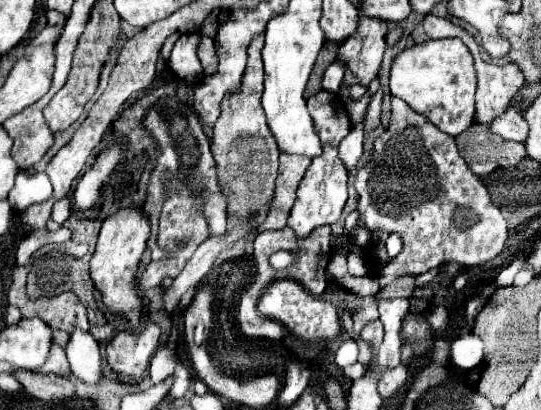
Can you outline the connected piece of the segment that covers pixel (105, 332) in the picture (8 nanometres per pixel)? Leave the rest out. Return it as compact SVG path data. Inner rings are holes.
M105 324L105 326L91 326L89 332L95 336L97 342L109 342L109 338L113 334L113 328L109 324Z

